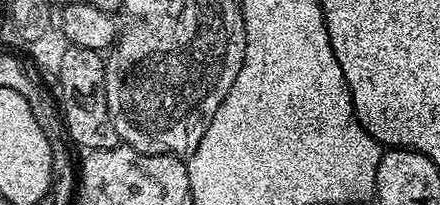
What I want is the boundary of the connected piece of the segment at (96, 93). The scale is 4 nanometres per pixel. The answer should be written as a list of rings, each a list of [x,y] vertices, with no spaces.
[[[69,46],[61,58],[56,98],[66,125],[67,136],[75,148],[99,151],[119,146],[116,125],[108,113],[106,92],[106,60],[97,51]]]

